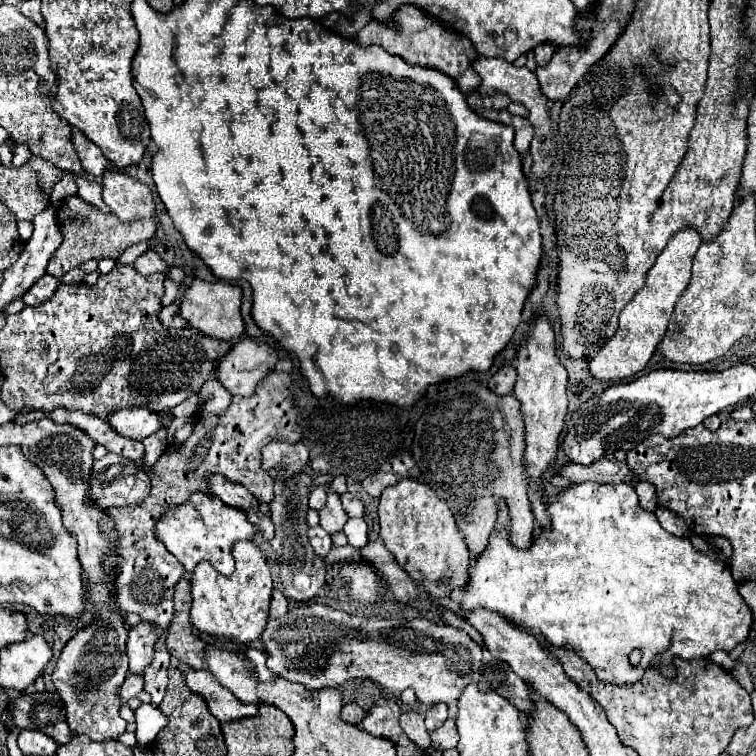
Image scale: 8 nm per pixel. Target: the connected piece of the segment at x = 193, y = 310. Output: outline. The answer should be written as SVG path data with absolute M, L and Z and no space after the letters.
M196 278L190 288L184 292L184 298L180 302L180 316L202 334L208 334L210 338L218 340L238 340L244 334L244 322L240 316L240 302L242 302L242 290L240 286L228 284L228 282L204 282Z

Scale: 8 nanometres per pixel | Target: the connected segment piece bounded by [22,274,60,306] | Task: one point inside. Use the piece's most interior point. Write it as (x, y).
(43, 290)

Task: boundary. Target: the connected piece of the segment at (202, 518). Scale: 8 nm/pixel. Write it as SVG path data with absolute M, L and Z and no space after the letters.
M196 492L188 502L176 506L166 516L160 518L156 526L156 536L166 544L168 552L172 552L186 568L186 574L192 574L200 562L210 562L218 572L230 576L234 572L232 546L240 540L252 540L258 534L258 526L254 526L244 510L234 506L226 506L220 498L212 494Z

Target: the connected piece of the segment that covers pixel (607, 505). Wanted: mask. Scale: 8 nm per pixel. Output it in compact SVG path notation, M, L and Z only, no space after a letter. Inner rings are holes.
M584 482L584 484L570 484L566 490L562 490L558 494L558 498L554 502L548 502L546 506L548 514L550 514L550 528L540 528L538 536L532 538L532 546L522 550L516 548L510 542L510 516L508 516L508 506L504 500L498 500L498 520L496 526L490 534L488 546L482 552L482 556L478 556L472 564L470 564L470 574L468 574L468 582L466 586L456 586L452 588L450 600L462 604L464 610L476 610L476 608L486 608L490 612L498 612L502 618L506 618L508 622L512 622L514 626L528 630L528 632L538 632L542 634L554 648L570 648L574 650L580 658L584 658L598 674L600 680L610 682L610 684L634 684L634 666L628 660L628 654L638 648L642 650L642 660L646 660L646 668L650 666L658 666L660 670L664 670L668 676L676 674L676 668L672 664L674 656L680 656L684 660L690 658L706 658L716 650L732 650L736 644L744 642L748 638L748 630L752 624L752 614L748 604L744 602L744 598L738 594L738 584L734 582L730 568L722 562L714 562L708 556L700 554L698 550L692 548L688 538L680 538L674 534L668 534L658 518L646 510L640 508L638 504L638 496L636 490L630 484L596 484L596 482Z

